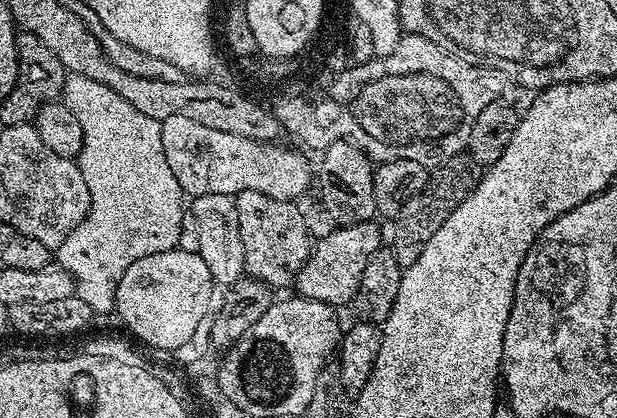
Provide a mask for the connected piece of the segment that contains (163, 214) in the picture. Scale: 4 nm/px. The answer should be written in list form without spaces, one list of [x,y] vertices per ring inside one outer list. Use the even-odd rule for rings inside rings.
[[[77,74],[65,77],[62,101],[70,108],[70,112],[74,112],[74,116],[78,116],[78,124],[82,124],[84,139],[78,163],[89,188],[90,206],[88,215],[59,246],[58,266],[59,269],[70,272],[76,282],[75,297],[86,300],[93,315],[111,315],[116,309],[118,284],[122,276],[126,276],[126,268],[130,268],[134,260],[142,260],[142,256],[179,247],[186,195],[180,189],[174,172],[170,172],[170,164],[162,148],[160,122],[157,119],[134,108],[134,104],[127,102],[118,92],[106,88],[106,84],[98,84],[98,80],[90,80]]]

